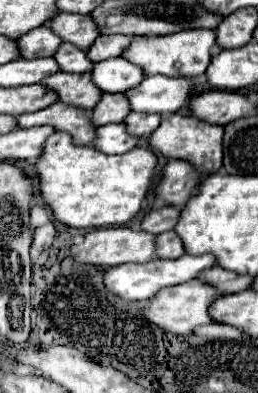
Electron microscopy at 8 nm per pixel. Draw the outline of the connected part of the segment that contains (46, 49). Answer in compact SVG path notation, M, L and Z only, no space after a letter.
M41 25L17 39L17 47L21 49L19 57L23 59L51 57L57 51L59 43L61 39L51 29L47 29L47 25Z

